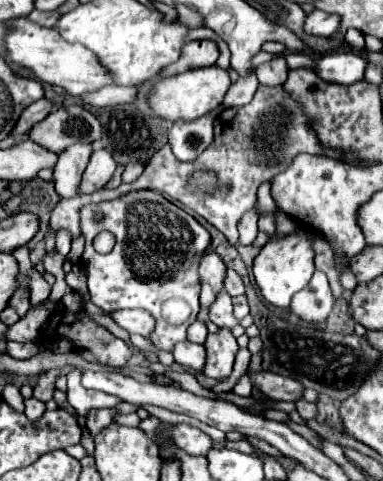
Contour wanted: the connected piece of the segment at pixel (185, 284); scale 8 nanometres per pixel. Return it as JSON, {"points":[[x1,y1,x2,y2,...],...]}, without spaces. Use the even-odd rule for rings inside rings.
{"points":[[133,190,111,202,87,204,79,214,81,234,87,240,81,260,87,270,91,300,111,302,111,312,121,308,143,308,151,312,157,318,157,328,149,338,157,348,171,352,177,342,185,340,187,326,197,320,201,290,197,264,211,242,209,232,191,214,151,190],[95,212,103,212,105,220,95,222],[101,230,109,230,117,238,117,244,109,254,93,250,93,238],[167,302,183,302,183,308,187,308,189,314,181,324,163,316]]}

